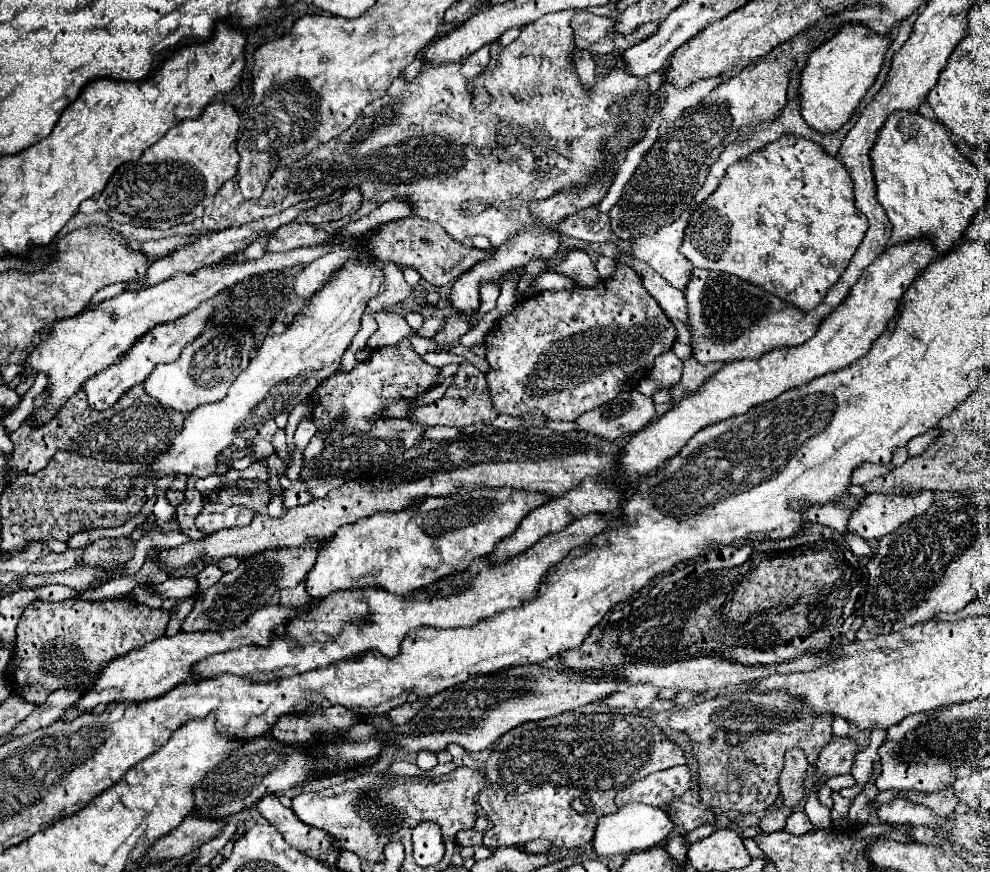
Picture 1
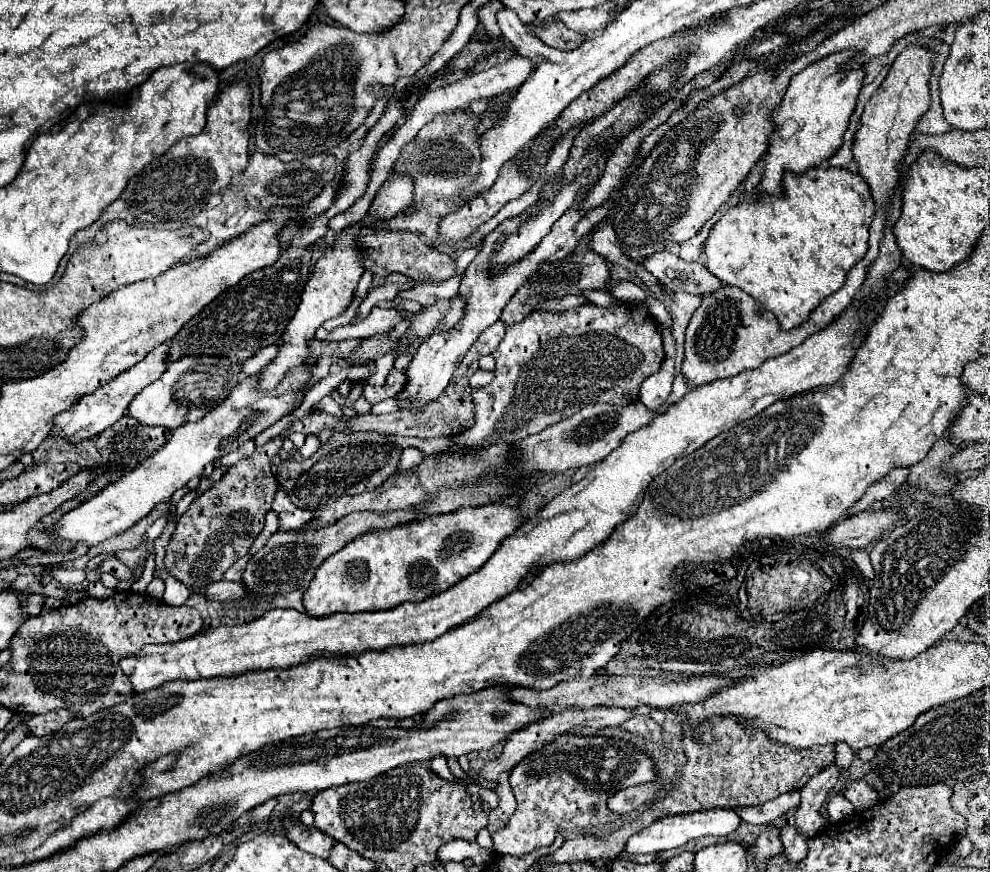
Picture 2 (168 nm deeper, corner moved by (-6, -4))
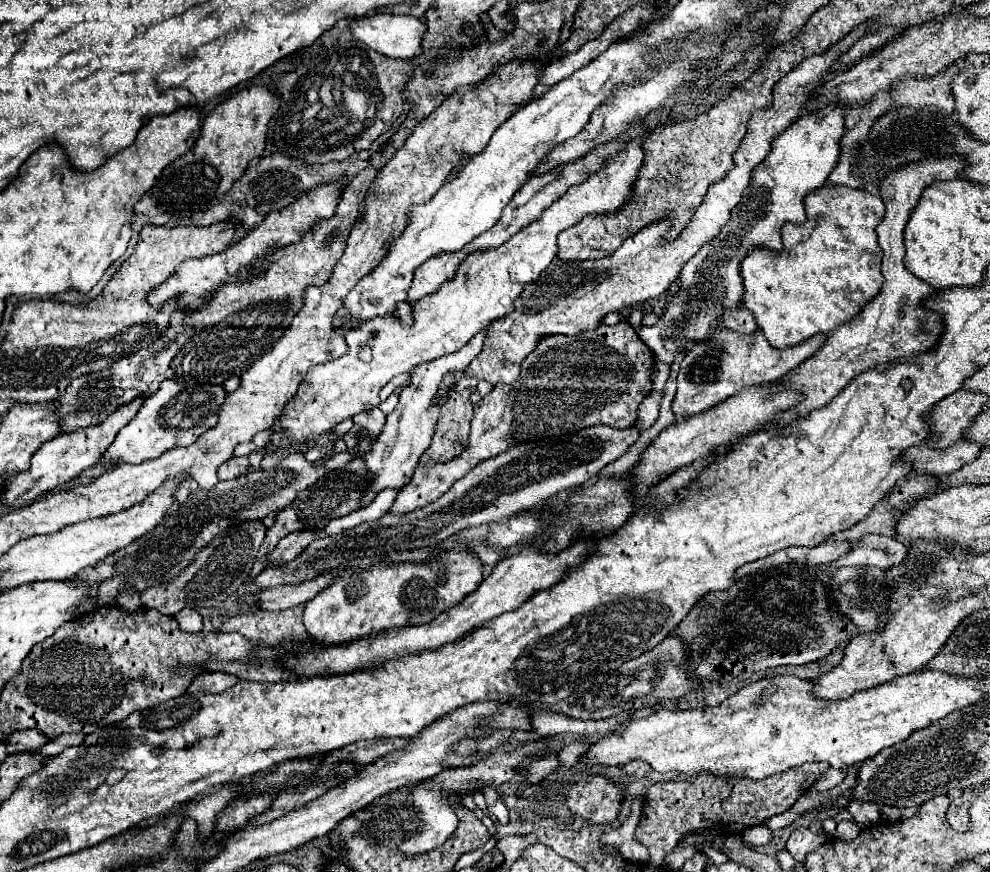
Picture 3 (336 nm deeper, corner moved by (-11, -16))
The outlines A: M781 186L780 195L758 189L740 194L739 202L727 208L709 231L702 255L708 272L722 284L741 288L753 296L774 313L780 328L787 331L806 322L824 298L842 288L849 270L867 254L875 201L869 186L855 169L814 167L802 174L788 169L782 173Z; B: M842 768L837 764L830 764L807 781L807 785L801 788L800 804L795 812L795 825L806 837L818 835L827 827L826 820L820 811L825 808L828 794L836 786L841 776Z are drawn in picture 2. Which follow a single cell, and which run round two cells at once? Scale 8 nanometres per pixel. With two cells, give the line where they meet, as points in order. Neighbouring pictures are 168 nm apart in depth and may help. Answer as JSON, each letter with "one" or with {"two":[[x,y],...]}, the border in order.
{"A":"one","B":"one"}

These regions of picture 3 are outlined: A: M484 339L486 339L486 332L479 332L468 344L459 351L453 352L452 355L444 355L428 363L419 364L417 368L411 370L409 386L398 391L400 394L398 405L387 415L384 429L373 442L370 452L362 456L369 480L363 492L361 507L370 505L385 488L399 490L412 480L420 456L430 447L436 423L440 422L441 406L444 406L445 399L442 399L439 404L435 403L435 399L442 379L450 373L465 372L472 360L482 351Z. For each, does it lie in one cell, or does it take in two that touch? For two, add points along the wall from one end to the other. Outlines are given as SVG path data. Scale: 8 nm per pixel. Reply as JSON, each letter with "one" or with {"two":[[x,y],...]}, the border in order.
{"A":"one"}

